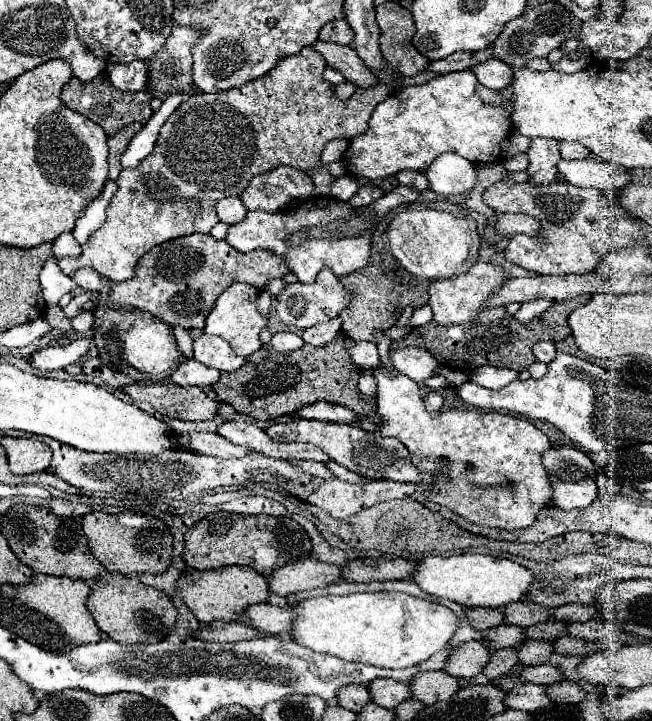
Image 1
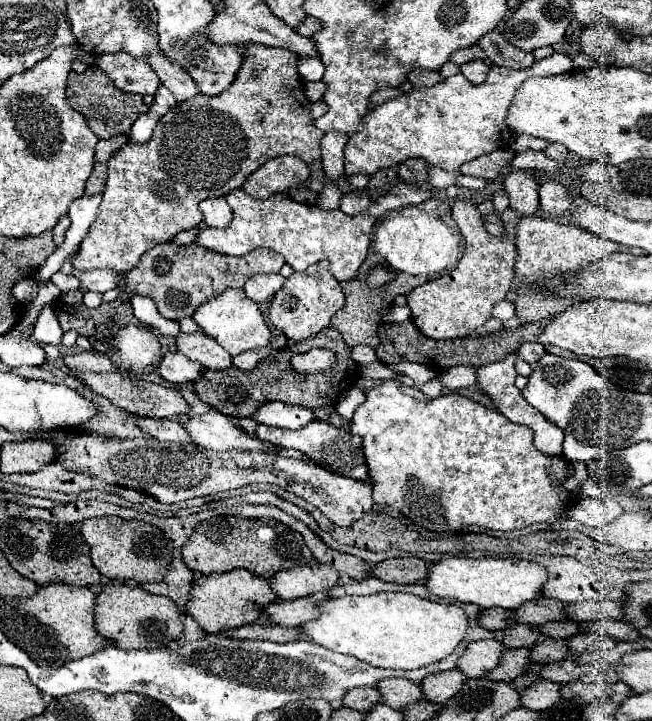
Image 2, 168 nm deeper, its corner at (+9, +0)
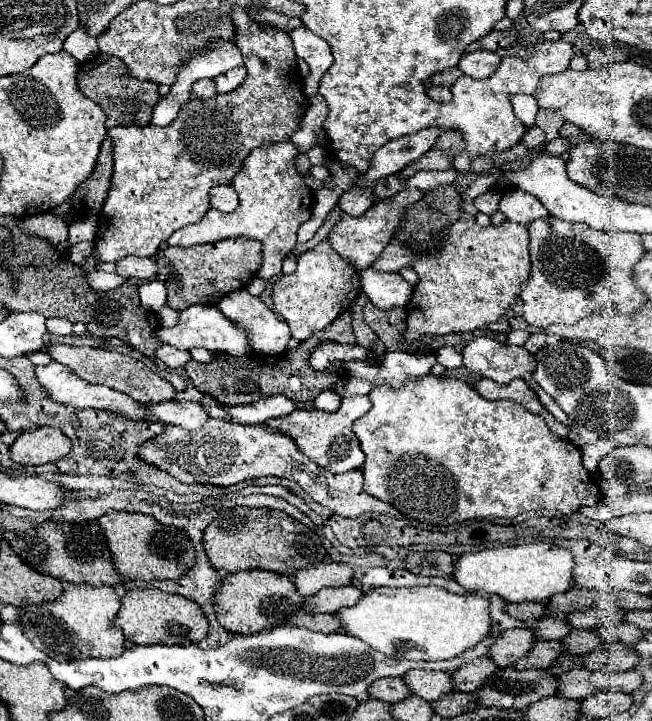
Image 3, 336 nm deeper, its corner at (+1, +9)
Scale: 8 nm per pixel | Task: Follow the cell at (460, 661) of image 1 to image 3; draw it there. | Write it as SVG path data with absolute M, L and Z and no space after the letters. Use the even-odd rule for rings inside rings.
M526 628L506 630L496 638L494 644L490 644L488 658L492 658L494 664L498 664L498 668L512 666L514 660L522 658L530 650L532 642L534 642L534 636Z

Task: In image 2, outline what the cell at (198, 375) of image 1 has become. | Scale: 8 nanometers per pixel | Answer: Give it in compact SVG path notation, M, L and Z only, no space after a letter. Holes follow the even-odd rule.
M178 351L166 353L158 365L158 375L172 385L192 383L200 377L200 373L202 373L202 365L196 361L190 361L186 355Z

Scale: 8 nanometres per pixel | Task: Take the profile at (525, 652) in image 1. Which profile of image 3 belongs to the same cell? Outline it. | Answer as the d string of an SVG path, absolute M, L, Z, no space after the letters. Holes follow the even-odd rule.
M570 630L570 634L560 642L570 654L588 654L600 646L600 638L594 630Z

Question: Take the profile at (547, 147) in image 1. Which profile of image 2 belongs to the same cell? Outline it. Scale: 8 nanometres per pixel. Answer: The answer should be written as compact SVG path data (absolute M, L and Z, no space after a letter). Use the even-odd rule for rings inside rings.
M532 169L514 171L506 177L504 189L510 197L510 209L518 211L524 217L530 217L538 209L538 183Z

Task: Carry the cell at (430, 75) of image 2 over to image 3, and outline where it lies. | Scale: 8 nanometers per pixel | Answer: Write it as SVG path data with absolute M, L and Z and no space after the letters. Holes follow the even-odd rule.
M454 66L454 68L448 68L444 72L434 74L432 76L432 84L436 84L436 86L452 86L460 76L462 76L462 70Z

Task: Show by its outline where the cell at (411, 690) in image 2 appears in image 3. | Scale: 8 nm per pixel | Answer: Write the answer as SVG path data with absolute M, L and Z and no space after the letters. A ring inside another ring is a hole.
M410 670L404 676L412 694L422 700L438 700L452 690L450 672L428 672L428 670Z

